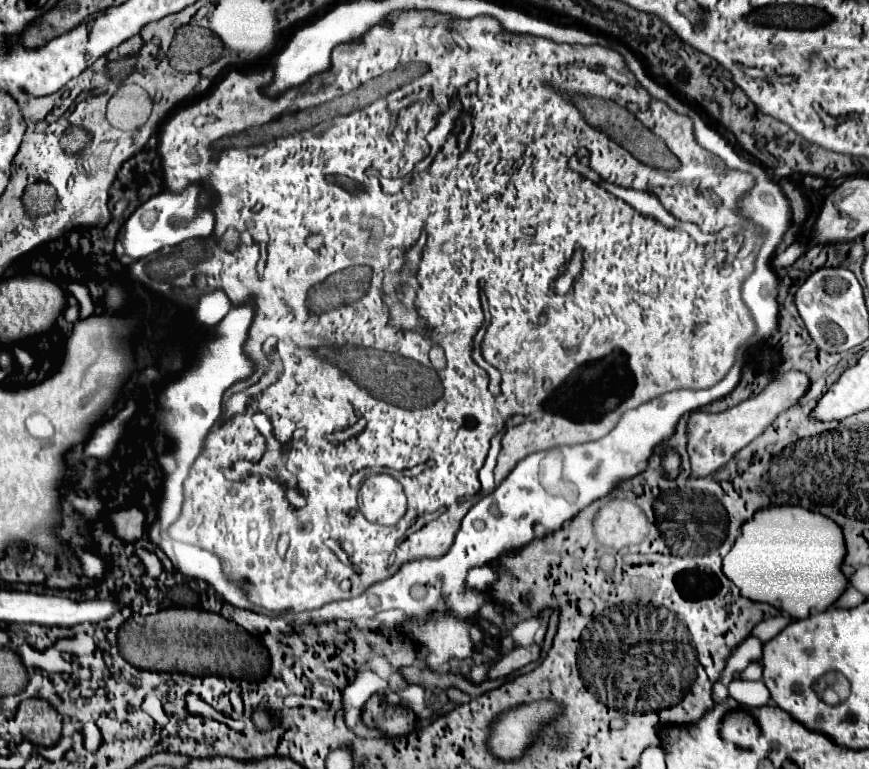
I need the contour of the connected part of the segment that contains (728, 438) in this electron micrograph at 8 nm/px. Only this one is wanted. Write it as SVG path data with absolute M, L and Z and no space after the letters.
M788 370L784 374L776 374L772 382L756 396L740 402L734 408L728 408L720 414L694 412L688 420L688 454L692 462L694 476L708 476L720 466L724 466L738 450L758 438L784 410L798 404L798 400L808 392L810 378L804 372Z

